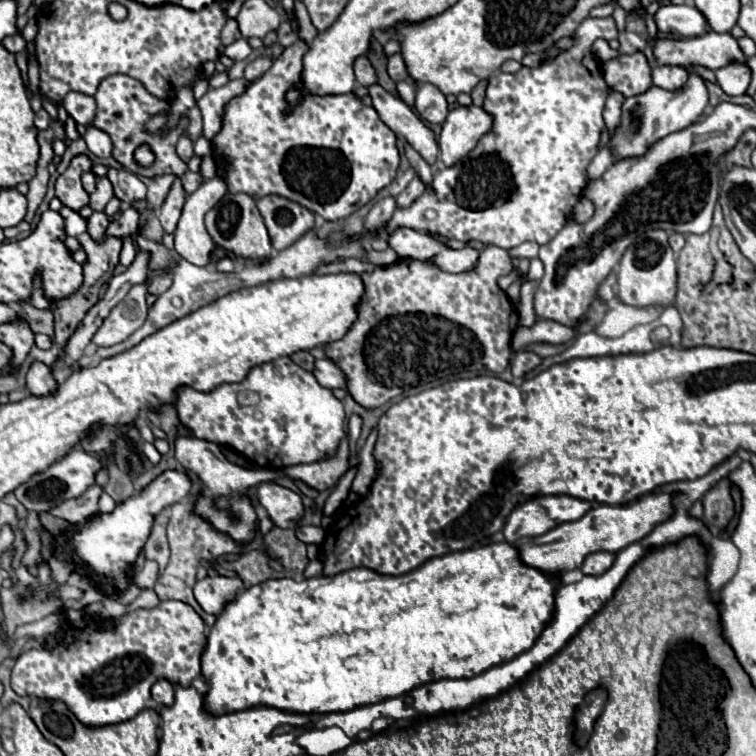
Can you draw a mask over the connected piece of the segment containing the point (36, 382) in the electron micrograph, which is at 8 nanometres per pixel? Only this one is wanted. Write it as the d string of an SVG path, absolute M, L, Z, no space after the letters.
M32 362L26 374L26 386L32 394L50 394L52 390L56 390L56 378L46 364Z

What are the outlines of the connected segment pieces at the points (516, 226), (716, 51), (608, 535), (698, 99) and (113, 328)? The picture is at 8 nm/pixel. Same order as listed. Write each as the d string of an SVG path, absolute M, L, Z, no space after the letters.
M612 16L586 18L576 28L572 38L574 44L550 62L542 62L536 68L522 66L516 74L498 72L488 78L482 108L494 118L494 126L464 158L464 164L470 166L462 166L462 162L458 162L456 166L436 172L432 184L412 206L404 210L398 208L394 212L390 224L384 230L386 234L400 226L408 226L420 232L428 230L432 234L440 234L448 240L478 240L484 244L492 242L500 248L512 248L526 240L546 244L566 226L566 222L572 218L574 204L582 198L582 192L588 184L586 168L598 152L600 134L604 130L602 110L608 98L608 84L604 82L600 62L592 54L592 44L598 38L618 38L618 30Z
M712 30L696 38L656 38L652 52L658 66L704 66L718 70L728 62L744 62L738 40L732 34Z
M646 494L626 506L600 504L588 510L588 514L576 522L560 524L548 534L540 534L528 542L516 544L518 558L522 564L536 568L550 578L560 578L562 574L580 568L584 558L592 552L604 550L616 554L616 550L622 550L628 546L628 542L638 542L644 538L644 534L648 534L648 530L652 530L652 526L656 526L656 522L660 522L660 518L668 518L668 494Z
M696 72L690 74L688 82L680 90L668 92L668 90L656 90L656 86L652 86L648 92L636 98L626 98L622 104L622 124L610 142L616 158L624 158L624 154L636 154L636 156L644 154L644 150L648 150L648 146L652 146L656 138L664 138L664 134L682 130L684 126L698 122L706 106L708 106L708 88L704 78L698 76Z
M146 284L132 286L126 298L112 308L108 318L102 322L102 326L94 334L92 342L96 346L114 346L126 340L132 332L136 332L144 324L144 314L148 308L146 294L148 294Z

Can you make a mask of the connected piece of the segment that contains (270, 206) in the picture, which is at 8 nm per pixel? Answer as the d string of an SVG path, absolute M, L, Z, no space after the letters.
M264 196L258 200L258 210L268 228L272 246L276 250L288 248L316 226L316 216L308 208L284 196Z

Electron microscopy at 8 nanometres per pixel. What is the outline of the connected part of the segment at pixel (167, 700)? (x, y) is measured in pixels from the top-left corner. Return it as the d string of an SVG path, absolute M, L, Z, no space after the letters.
M158 680L154 686L152 686L152 698L158 702L158 704L164 704L164 706L172 706L174 702L174 686L168 682L168 680Z

